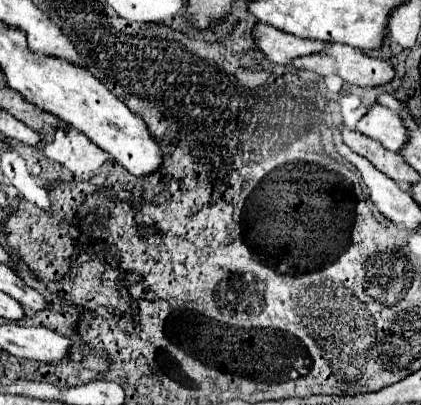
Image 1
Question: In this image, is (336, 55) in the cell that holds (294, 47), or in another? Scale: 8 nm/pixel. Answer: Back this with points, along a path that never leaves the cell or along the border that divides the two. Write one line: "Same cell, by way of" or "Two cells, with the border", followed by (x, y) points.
Two cells, with the border (289, 65), (291, 62), (295, 62), (296, 59), (307, 58), (307, 56), (315, 54), (321, 54), (322, 51), (326, 50), (327, 43)

